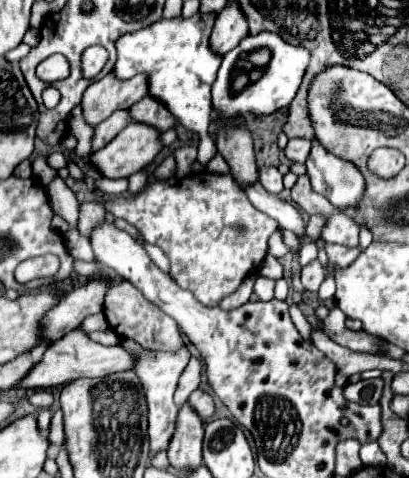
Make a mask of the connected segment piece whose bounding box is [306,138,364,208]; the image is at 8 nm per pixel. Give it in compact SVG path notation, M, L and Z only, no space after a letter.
M316 138L312 140L306 168L312 188L326 196L336 208L348 208L360 202L364 192L364 178L360 170L350 162L342 162L334 154L326 152Z

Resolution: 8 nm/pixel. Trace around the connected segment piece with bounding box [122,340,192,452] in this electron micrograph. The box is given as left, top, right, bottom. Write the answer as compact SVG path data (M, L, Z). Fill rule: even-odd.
M124 340L122 346L126 350L130 350L132 356L134 356L134 368L132 370L140 378L140 386L142 386L142 392L146 396L146 404L148 404L148 436L150 436L152 452L166 450L166 446L168 446L168 442L172 438L174 420L176 420L176 414L178 414L178 406L174 404L172 396L174 396L174 390L176 390L176 384L178 384L178 376L186 368L192 354L190 354L190 350L186 346L182 346L182 350L176 350L176 352L146 350L146 348L138 346L138 342L130 342L130 340Z

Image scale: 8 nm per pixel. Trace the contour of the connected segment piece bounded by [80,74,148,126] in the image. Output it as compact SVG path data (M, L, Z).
M114 74L104 76L102 80L88 86L80 102L84 118L90 126L98 126L116 110L128 110L134 102L148 94L146 78L134 76L126 82L116 80Z

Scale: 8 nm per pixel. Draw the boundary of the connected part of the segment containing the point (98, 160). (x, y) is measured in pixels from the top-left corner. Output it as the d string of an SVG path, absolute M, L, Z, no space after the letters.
M130 122L102 150L92 152L90 166L104 178L128 178L150 164L160 148L158 130L140 122Z

